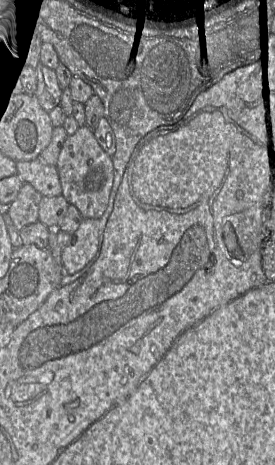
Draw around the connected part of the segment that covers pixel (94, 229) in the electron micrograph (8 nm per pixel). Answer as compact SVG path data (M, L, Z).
M83 218L72 241L62 249L62 268L74 274L85 269L99 251L100 219Z

